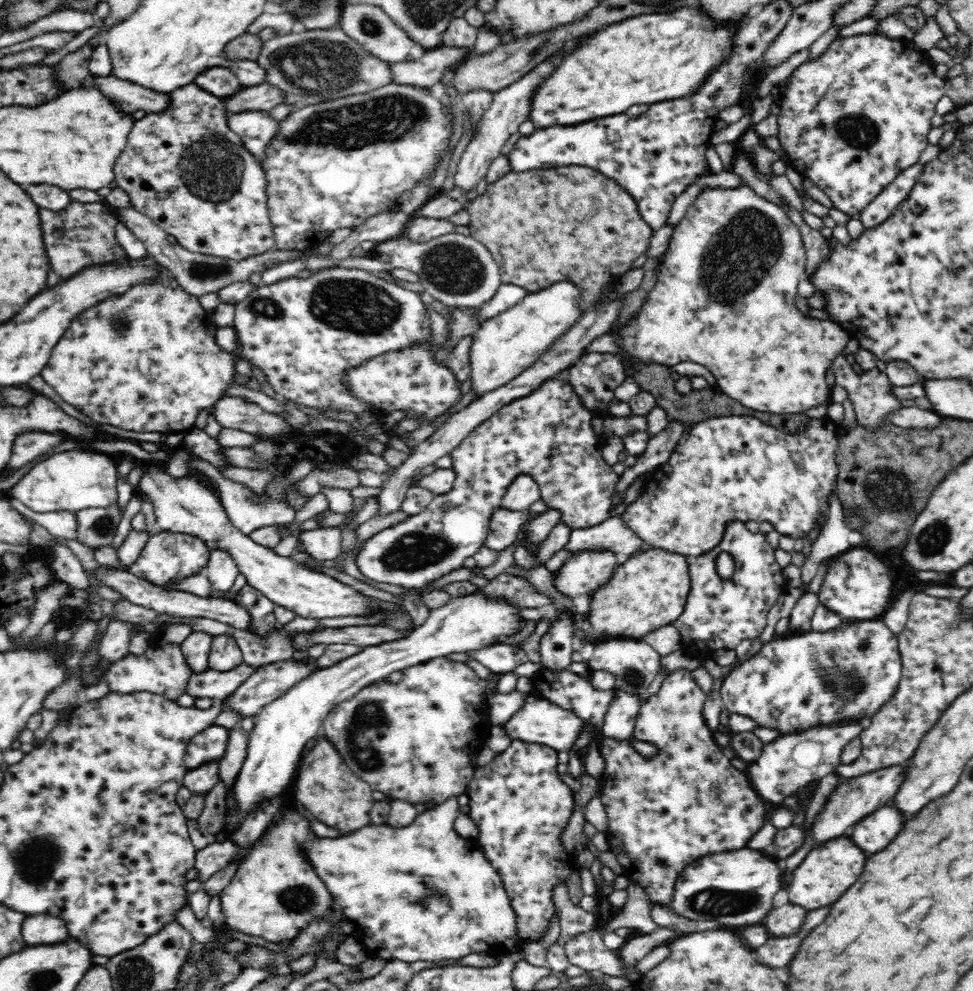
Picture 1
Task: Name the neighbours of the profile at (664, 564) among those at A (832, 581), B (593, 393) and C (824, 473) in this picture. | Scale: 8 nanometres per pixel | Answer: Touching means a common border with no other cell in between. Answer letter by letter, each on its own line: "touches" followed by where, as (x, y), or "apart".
A: apart
B: apart
C: touches (669, 550)

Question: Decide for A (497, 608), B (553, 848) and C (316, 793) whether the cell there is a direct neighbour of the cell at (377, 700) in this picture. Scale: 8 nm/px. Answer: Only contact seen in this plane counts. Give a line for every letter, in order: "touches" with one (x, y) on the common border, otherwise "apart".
A: touches (376, 681)
B: touches (470, 780)
C: touches (345, 762)

